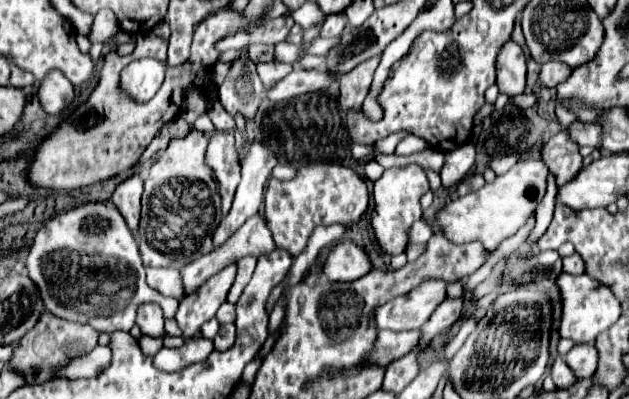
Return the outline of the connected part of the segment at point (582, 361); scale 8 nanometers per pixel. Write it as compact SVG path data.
M593 343L573 345L571 351L567 353L565 361L577 379L591 377L591 373L595 373L595 369L597 369L597 349Z

